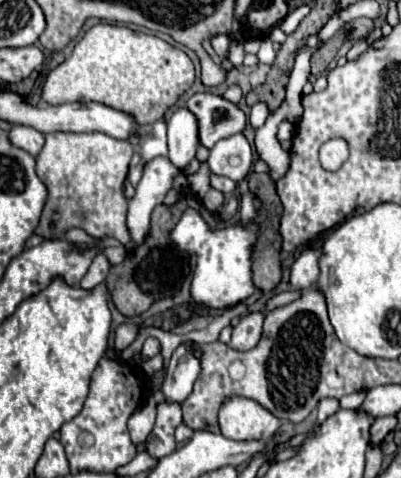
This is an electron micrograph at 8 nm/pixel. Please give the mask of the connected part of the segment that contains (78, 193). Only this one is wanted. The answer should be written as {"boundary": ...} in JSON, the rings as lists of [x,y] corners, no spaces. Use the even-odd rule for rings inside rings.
{"boundary":[[[54,132],[46,134],[46,144],[36,156],[36,174],[48,188],[48,198],[34,234],[44,240],[62,240],[66,230],[82,228],[92,238],[112,236],[122,244],[130,242],[126,228],[126,198],[124,180],[128,164],[134,154],[130,142],[110,138],[100,132],[74,134]],[[60,212],[60,228],[50,228],[50,222]]]}

